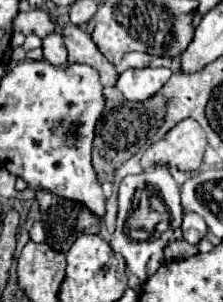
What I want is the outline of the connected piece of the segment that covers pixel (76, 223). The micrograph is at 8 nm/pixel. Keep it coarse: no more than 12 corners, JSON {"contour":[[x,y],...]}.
{"contour":[[36,192],[46,244],[66,252],[102,220],[82,204]]}

